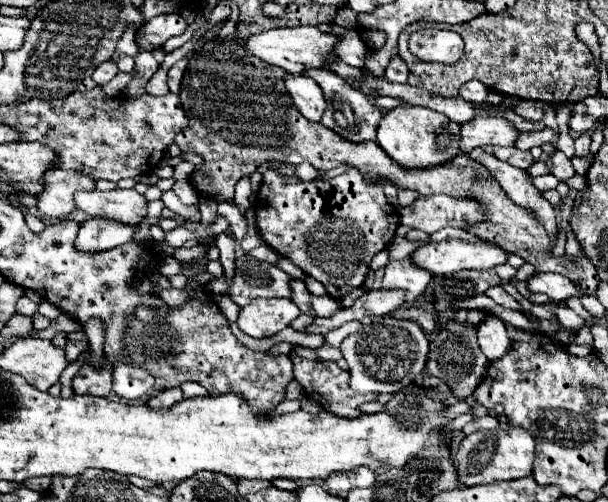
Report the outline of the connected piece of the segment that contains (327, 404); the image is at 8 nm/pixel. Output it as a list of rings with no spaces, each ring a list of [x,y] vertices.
[[[298,354],[292,356],[292,362],[298,364],[296,380],[304,386],[306,394],[316,400],[322,408],[344,416],[354,418],[360,416],[358,406],[364,402],[376,400],[376,394],[356,394],[348,386],[348,372],[338,368],[336,362],[312,362],[300,358]]]

